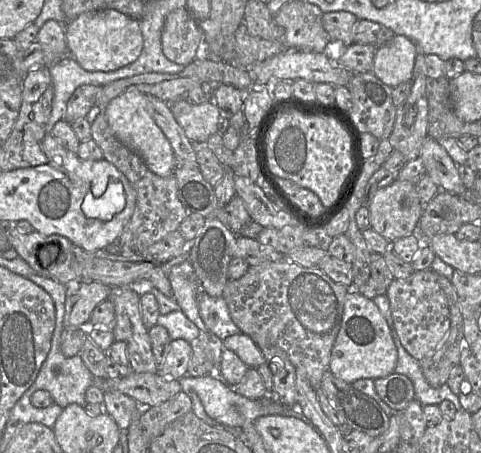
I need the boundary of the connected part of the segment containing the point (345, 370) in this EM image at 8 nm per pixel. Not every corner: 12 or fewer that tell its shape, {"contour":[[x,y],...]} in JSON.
{"contour":[[348,289],[330,371],[353,384],[395,373],[377,306]]}

